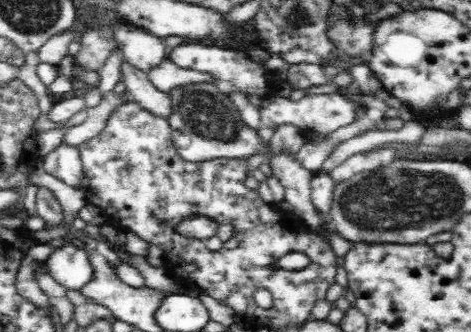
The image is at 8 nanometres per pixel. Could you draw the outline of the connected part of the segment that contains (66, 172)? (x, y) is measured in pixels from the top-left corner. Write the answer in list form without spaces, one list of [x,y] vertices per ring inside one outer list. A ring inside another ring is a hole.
[[[61,144],[41,160],[46,173],[61,179],[73,188],[82,189],[83,170],[77,146]]]

